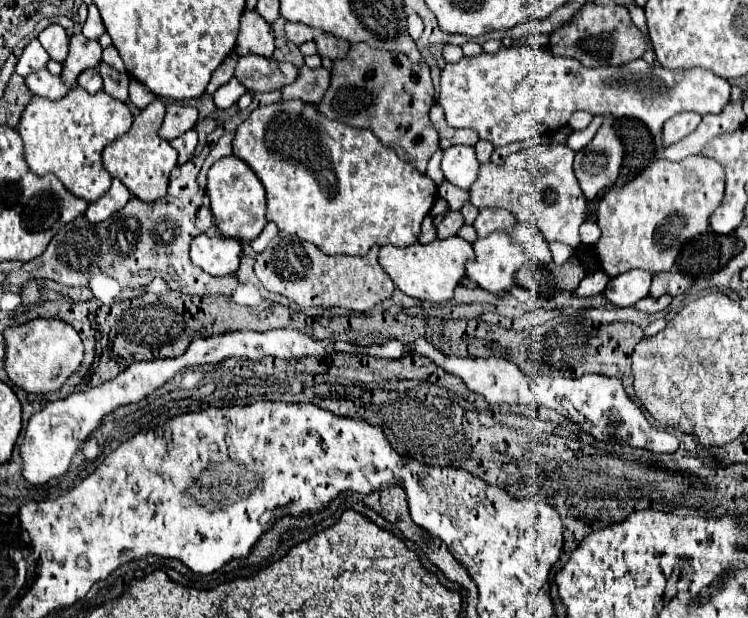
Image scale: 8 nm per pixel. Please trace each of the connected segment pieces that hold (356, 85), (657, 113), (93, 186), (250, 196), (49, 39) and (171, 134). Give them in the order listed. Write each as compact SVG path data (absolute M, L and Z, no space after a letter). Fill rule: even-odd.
M350 46L344 60L334 62L338 72L332 72L330 88L320 104L314 108L328 120L338 120L346 126L370 128L386 146L394 146L398 158L412 164L416 170L426 172L426 164L438 150L438 132L434 130L428 110L436 102L430 68L412 62L402 54L386 54L372 46Z
M520 46L512 50L500 50L496 54L482 52L480 56L468 58L464 56L456 64L446 64L442 70L440 80L440 96L438 104L446 112L446 122L452 128L472 128L480 134L482 140L494 144L494 148L524 142L534 138L536 134L546 136L560 128L564 128L570 116L578 110L586 110L590 114L610 114L610 116L626 116L642 120L656 142L660 142L662 124L672 118L674 114L682 112L696 112L700 116L706 114L720 114L726 104L730 102L732 86L726 78L720 78L704 68L694 70L672 70L666 72L662 66L650 66L642 58L632 60L622 66L600 66L600 68L586 68L576 58L554 56L548 48L530 48Z
M74 86L60 100L46 100L34 96L24 108L18 132L24 140L24 156L36 176L54 174L68 192L86 200L98 202L112 184L112 176L102 164L102 150L132 126L130 108L124 102L110 98L106 92L90 94Z
M236 156L220 158L208 172L206 192L210 198L210 210L216 220L216 228L222 238L234 238L240 242L252 242L266 226L266 188L256 172Z
M52 24L52 26L44 28L38 34L38 40L52 60L64 64L64 60L68 56L68 36L66 36L66 30L62 26Z
M166 104L166 116L158 134L170 142L176 136L182 136L184 132L192 130L196 126L196 120L198 120L196 108L182 104Z

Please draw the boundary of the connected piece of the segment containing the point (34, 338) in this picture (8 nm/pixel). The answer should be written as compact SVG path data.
M30 320L22 326L6 328L4 330L6 340L6 360L4 368L10 376L10 380L20 386L24 392L30 394L46 394L60 390L68 376L72 376L82 358L84 358L84 346L78 332L62 322L62 320Z

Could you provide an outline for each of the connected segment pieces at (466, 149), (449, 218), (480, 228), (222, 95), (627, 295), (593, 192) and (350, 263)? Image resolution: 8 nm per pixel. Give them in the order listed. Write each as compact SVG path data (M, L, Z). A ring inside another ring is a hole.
M450 146L444 150L442 170L448 182L462 190L470 190L478 174L478 160L472 146Z
M448 212L442 220L442 224L438 226L436 230L436 236L438 238L450 238L450 236L456 236L458 228L464 226L464 218L460 212Z
M484 208L474 220L478 238L486 238L492 232L510 232L514 224L516 224L514 216L502 208Z
M232 78L230 82L226 82L216 94L214 94L214 102L218 108L230 108L240 96L244 96L248 90L236 80Z
M630 270L626 274L620 274L618 278L610 278L604 296L618 308L634 306L638 300L648 296L650 284L652 274L646 274L642 270Z
M602 124L594 140L576 152L574 172L586 200L594 200L604 188L612 186L622 168L624 148L610 124Z
M278 234L274 242L256 258L254 272L268 292L282 294L300 308L346 308L352 312L366 312L390 298L396 290L394 282L378 264L380 246L372 246L364 258L330 258L314 244L292 234Z

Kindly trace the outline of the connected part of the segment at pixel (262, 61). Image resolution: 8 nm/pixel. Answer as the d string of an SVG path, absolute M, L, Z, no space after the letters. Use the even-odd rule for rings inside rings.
M240 56L236 66L236 78L250 92L272 92L282 90L284 86L296 80L298 68L290 62L278 62L264 56Z

